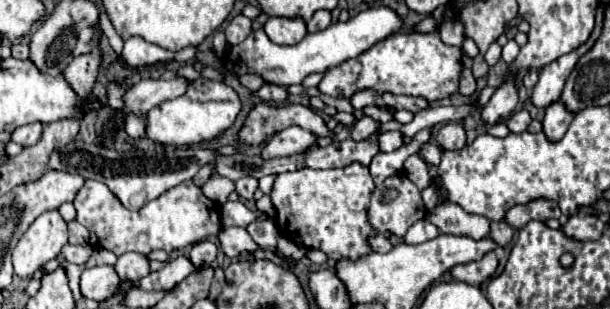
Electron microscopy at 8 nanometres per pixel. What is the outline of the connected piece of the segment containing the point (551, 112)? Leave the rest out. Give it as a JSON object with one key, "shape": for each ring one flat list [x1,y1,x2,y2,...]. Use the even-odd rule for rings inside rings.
{"shape":[[560,102,550,104,548,110,546,110,546,116,544,116,544,120,542,120,542,124,544,124,544,134,548,136,548,140,552,140,552,142,562,140,562,136,566,134,572,118,574,118,574,116,572,116]]}

